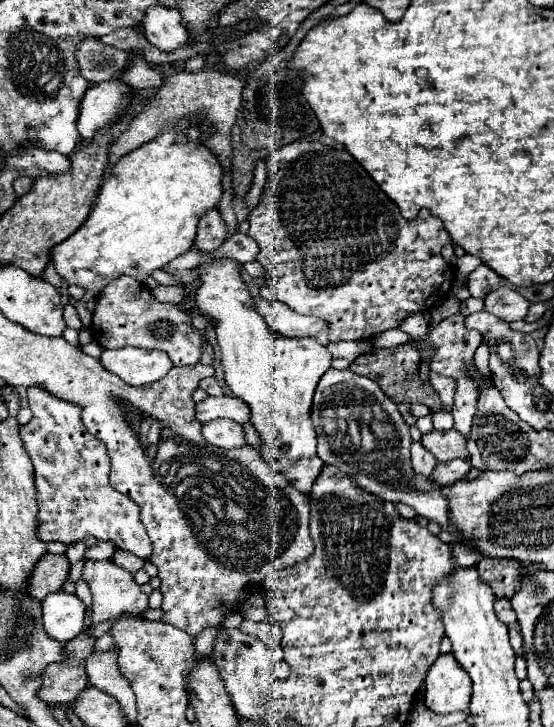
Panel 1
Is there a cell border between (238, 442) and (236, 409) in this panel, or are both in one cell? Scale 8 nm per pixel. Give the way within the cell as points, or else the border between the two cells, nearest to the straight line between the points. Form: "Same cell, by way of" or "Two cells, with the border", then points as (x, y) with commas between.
Two cells, with the border (201, 425), (204, 425), (206, 422), (211, 422), (212, 420), (217, 419), (230, 419), (242, 425)

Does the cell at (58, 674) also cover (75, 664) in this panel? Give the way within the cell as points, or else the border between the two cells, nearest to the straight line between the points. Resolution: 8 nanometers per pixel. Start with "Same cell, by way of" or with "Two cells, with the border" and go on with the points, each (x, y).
Same cell, by way of (66, 669)

